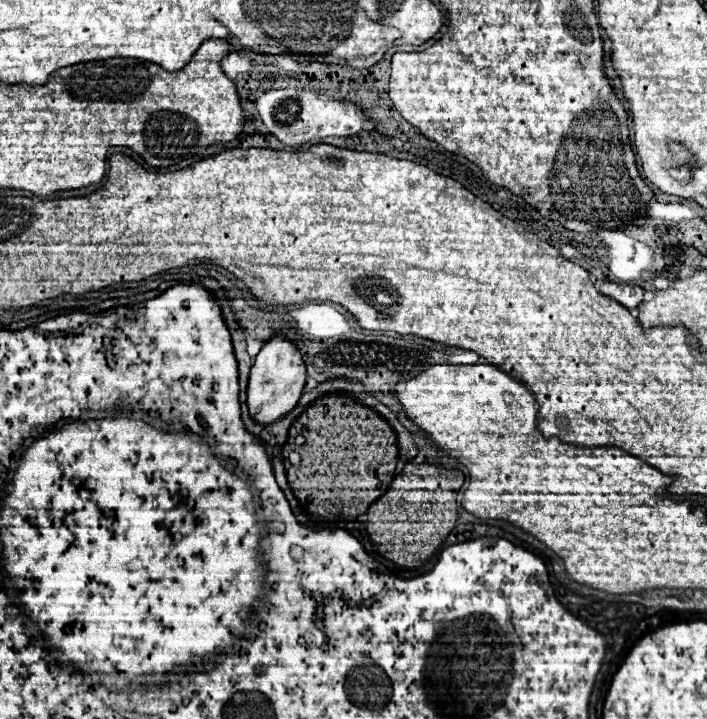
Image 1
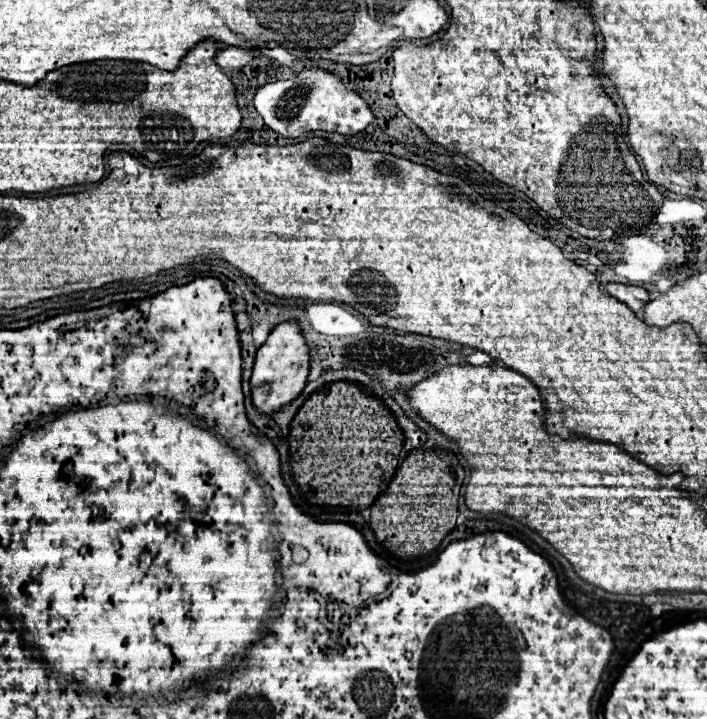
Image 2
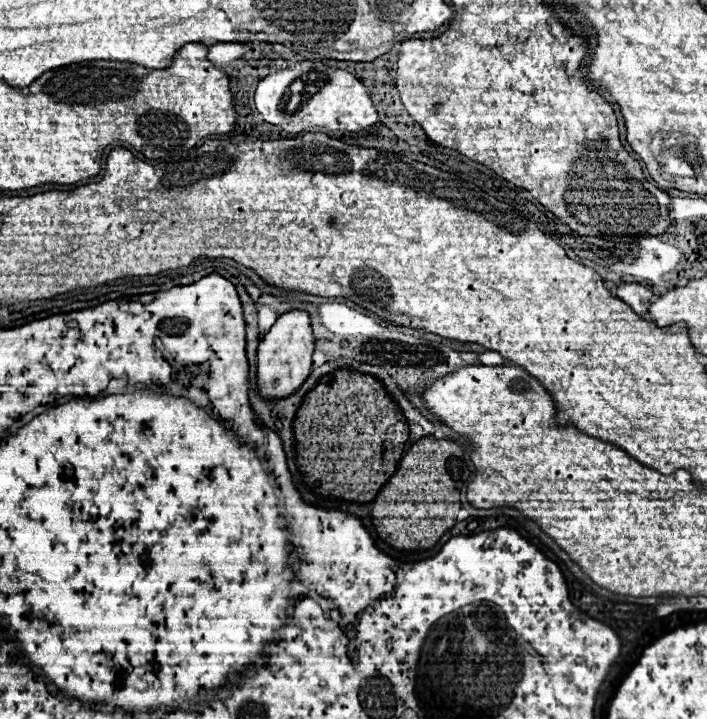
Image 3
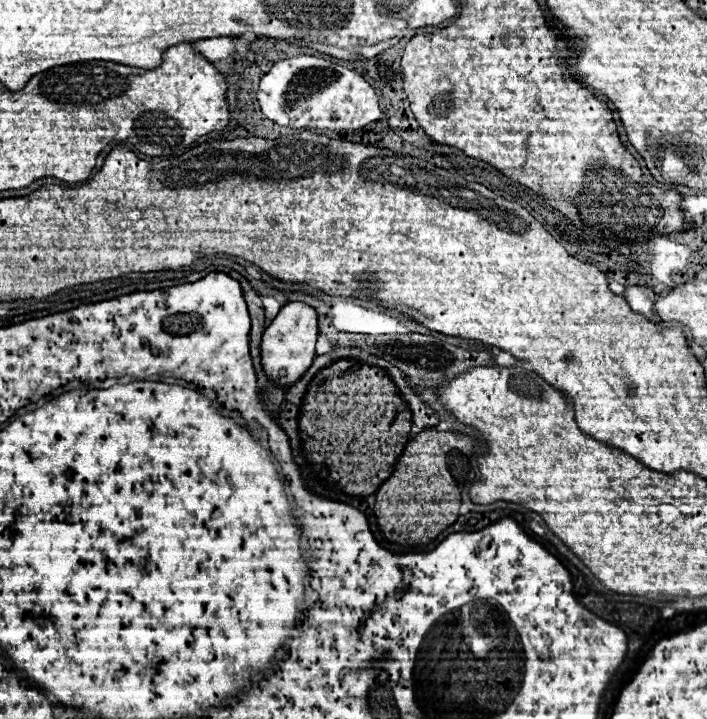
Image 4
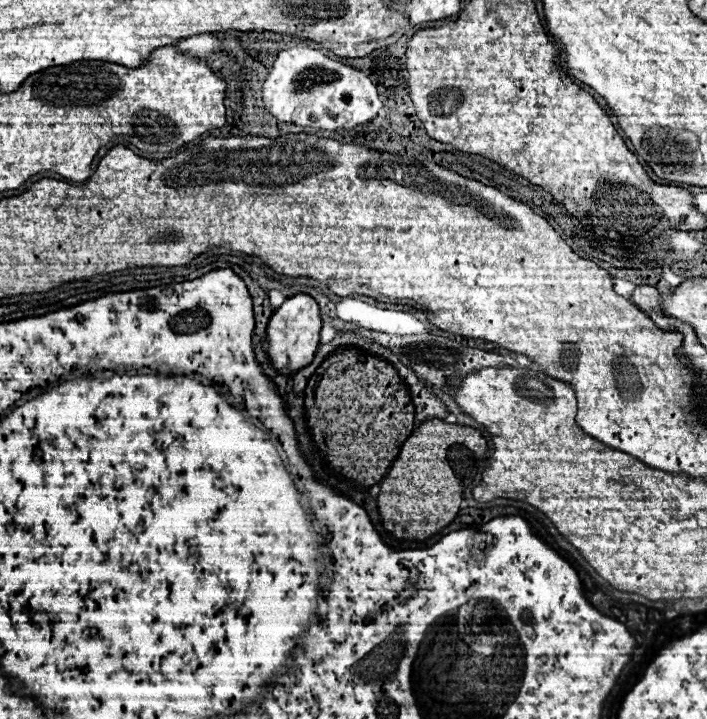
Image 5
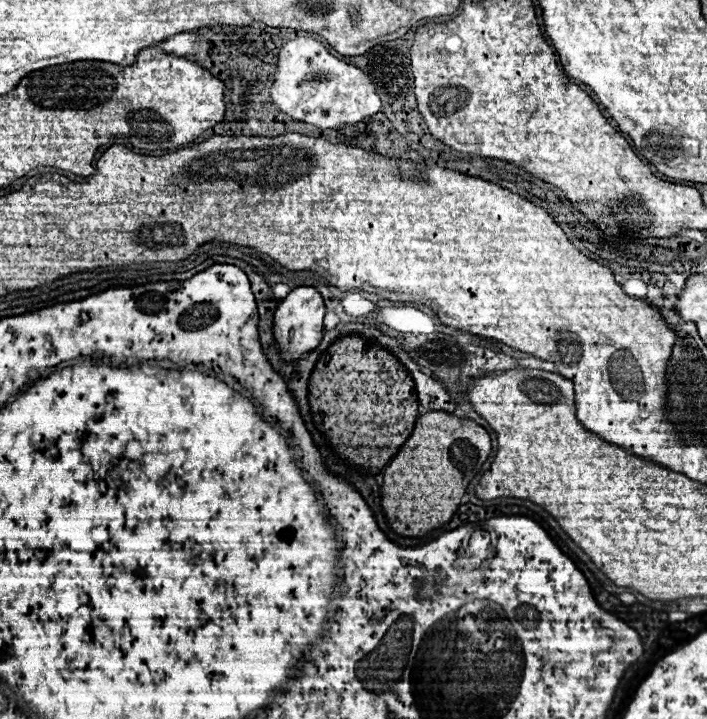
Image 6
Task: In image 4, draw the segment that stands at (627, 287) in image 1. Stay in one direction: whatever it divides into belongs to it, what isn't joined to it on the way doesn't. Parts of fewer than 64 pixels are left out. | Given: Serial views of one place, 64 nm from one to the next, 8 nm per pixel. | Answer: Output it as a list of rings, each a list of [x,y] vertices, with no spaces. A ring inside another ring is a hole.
[[[630,286],[626,290],[626,300],[630,304],[630,308],[638,314],[648,316],[650,320],[658,318],[654,312],[654,304],[656,304],[656,292],[652,288],[644,288],[644,286]]]

